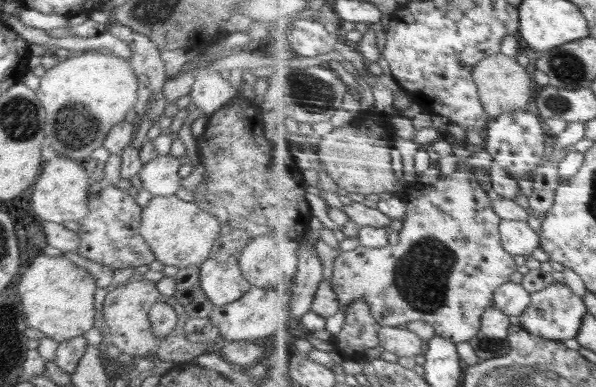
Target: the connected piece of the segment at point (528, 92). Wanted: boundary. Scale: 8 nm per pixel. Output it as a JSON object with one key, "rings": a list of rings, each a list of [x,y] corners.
{"rings":[[[502,53],[490,56],[475,67],[474,77],[480,88],[480,97],[491,119],[499,118],[506,112],[523,110],[527,104],[531,104],[533,78],[527,67],[519,64],[517,56],[511,57]]]}

